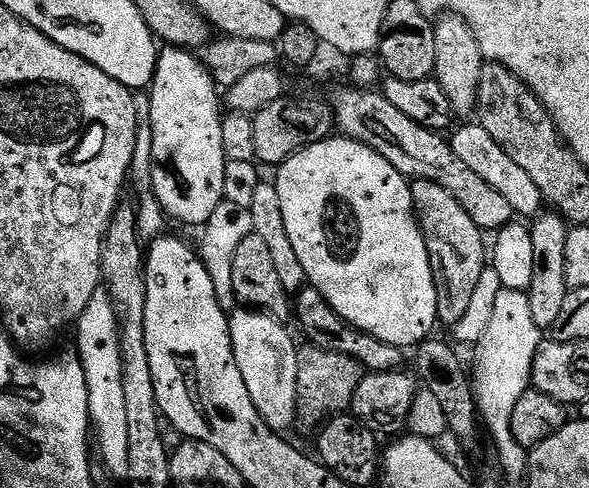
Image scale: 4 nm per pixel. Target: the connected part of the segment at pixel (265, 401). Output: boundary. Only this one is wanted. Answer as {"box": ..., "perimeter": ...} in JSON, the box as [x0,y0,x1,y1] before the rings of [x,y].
{"box":[229,307,299,435],"perimeter":[[[239,307],[229,314],[232,351],[236,355],[236,367],[244,375],[244,387],[256,403],[256,411],[268,428],[282,435],[285,429],[295,428],[298,419],[296,395],[296,367],[299,346],[294,345],[290,333],[279,318],[249,307]]]}

